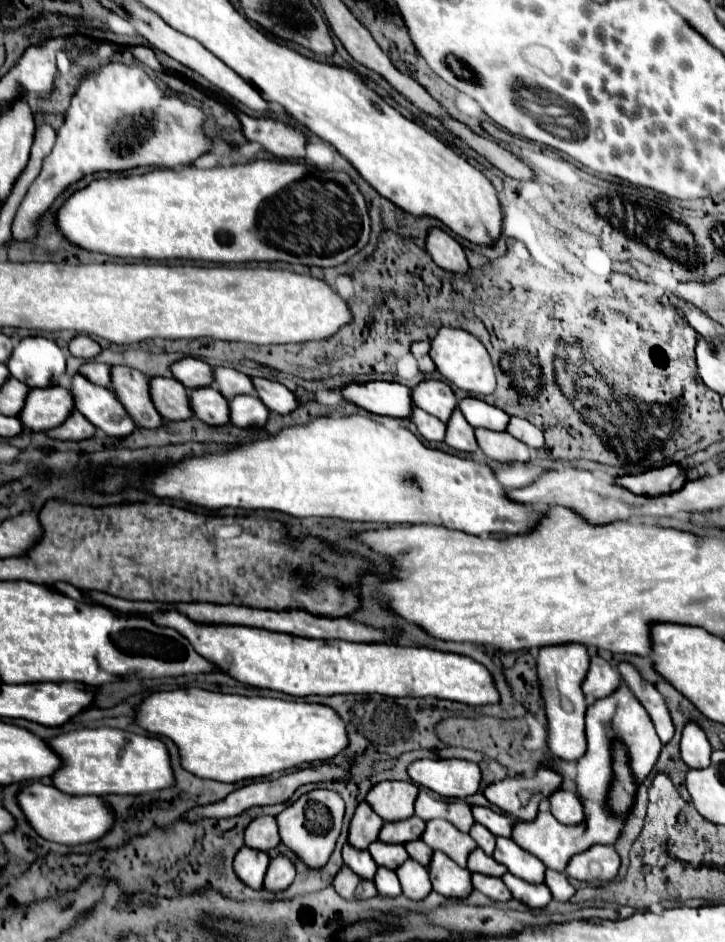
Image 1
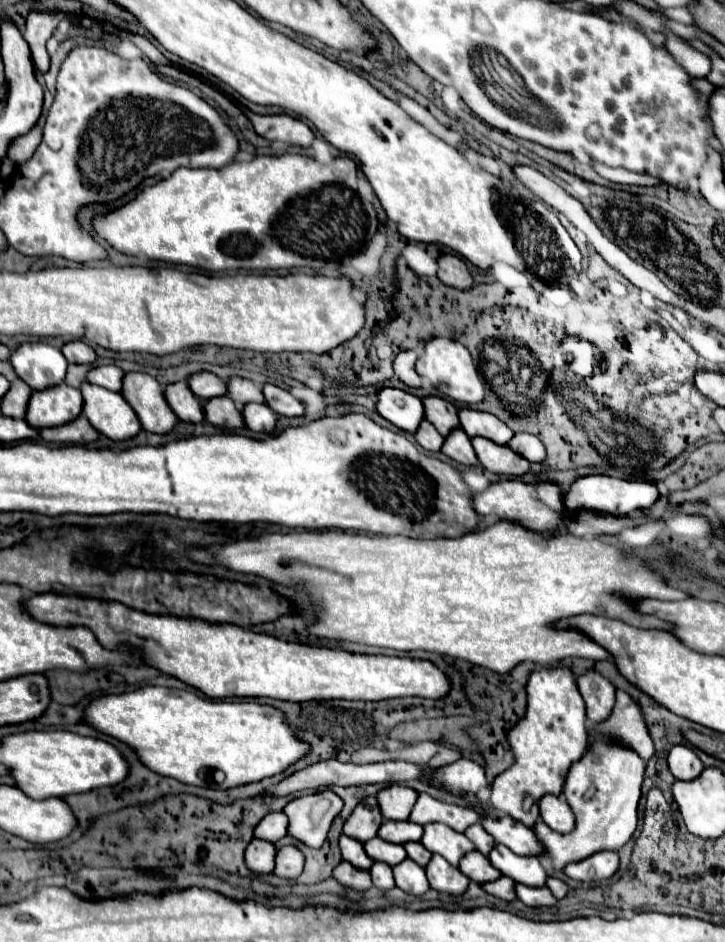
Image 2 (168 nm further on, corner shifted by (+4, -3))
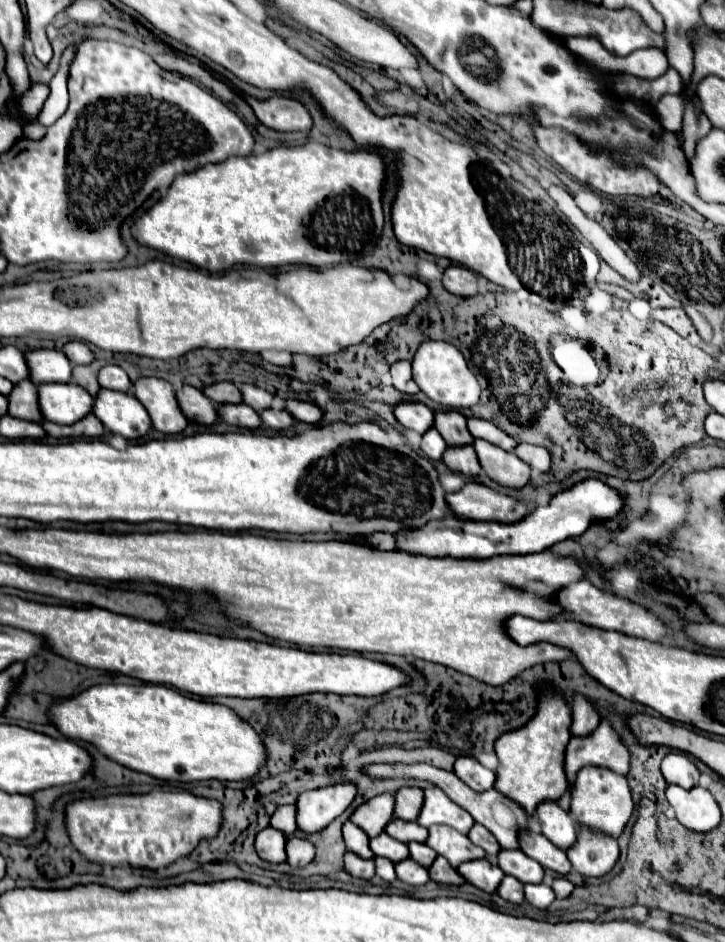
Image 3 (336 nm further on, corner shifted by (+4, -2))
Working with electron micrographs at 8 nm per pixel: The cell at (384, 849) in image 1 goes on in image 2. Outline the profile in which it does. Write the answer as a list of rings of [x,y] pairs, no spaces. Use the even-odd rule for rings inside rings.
[[[378,837],[370,839],[368,843],[364,843],[364,849],[366,849],[366,853],[368,853],[370,859],[388,863],[390,867],[394,867],[394,865],[398,865],[400,861],[406,859],[406,851],[404,851],[402,845],[396,845],[396,843],[384,843],[384,841],[378,839]]]

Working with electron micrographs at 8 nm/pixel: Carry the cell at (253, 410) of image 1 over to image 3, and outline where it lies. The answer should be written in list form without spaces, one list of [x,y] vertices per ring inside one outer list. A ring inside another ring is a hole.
[[[264,410],[260,412],[264,424],[268,428],[274,428],[274,430],[286,430],[294,424],[294,416],[288,412],[288,410]]]

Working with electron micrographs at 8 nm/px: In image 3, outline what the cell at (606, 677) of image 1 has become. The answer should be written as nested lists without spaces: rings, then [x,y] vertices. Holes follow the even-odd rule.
[[[574,698],[570,734],[588,736],[590,732],[596,730],[598,724],[600,724],[600,718],[598,718],[598,712],[594,710],[594,706],[590,706],[590,702],[586,702],[586,698]]]

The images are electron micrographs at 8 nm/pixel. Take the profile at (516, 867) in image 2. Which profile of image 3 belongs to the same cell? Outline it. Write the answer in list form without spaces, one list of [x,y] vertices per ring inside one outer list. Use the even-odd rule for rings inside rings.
[[[500,850],[498,866],[504,870],[504,874],[518,878],[522,884],[540,882],[544,876],[544,868],[522,850]]]

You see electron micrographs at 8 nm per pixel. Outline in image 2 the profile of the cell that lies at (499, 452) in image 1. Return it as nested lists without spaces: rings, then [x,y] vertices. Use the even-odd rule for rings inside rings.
[[[474,437],[472,445],[480,463],[492,473],[520,477],[530,469],[530,463],[514,453],[508,445],[498,445],[486,437]]]

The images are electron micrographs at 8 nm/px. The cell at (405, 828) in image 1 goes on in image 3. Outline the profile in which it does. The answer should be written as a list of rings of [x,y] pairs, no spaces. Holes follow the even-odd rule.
[[[394,818],[388,826],[386,826],[386,834],[390,834],[394,840],[398,842],[426,842],[428,838],[428,830],[424,826],[420,826],[418,822],[406,822],[406,820],[398,820]]]

